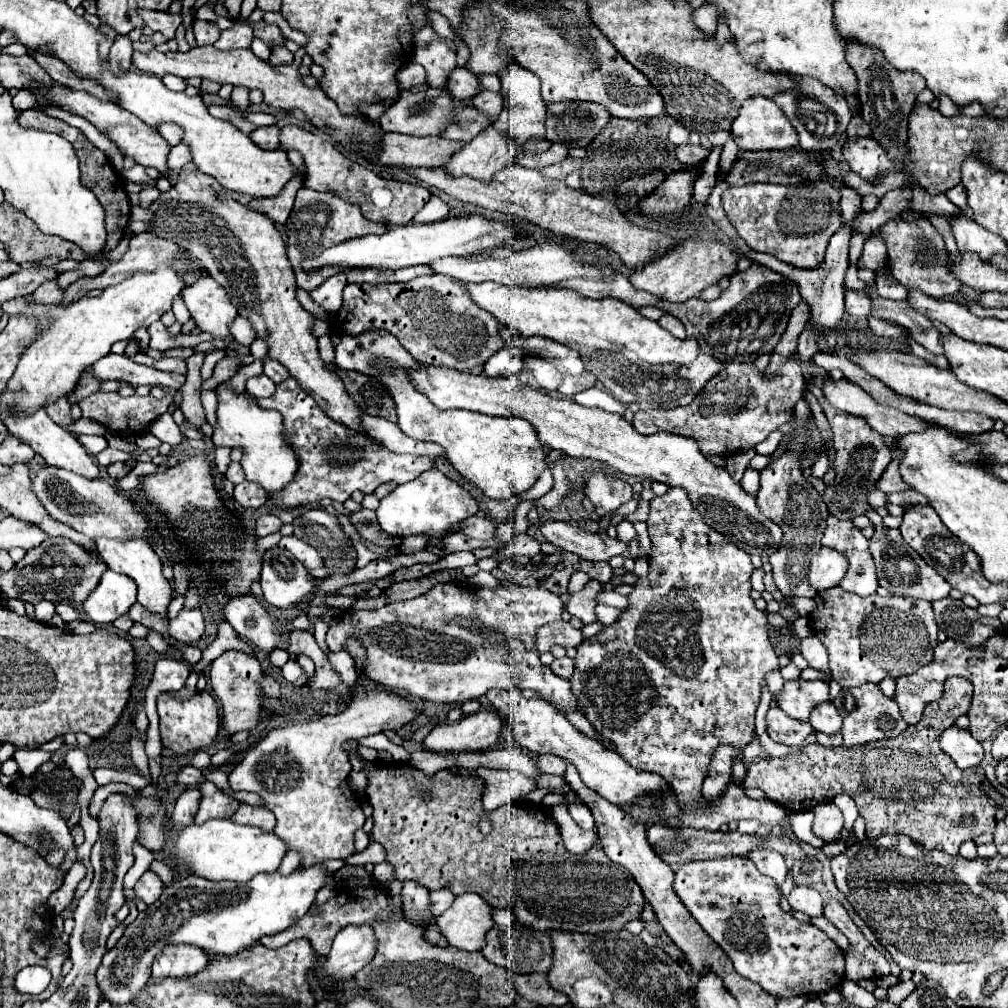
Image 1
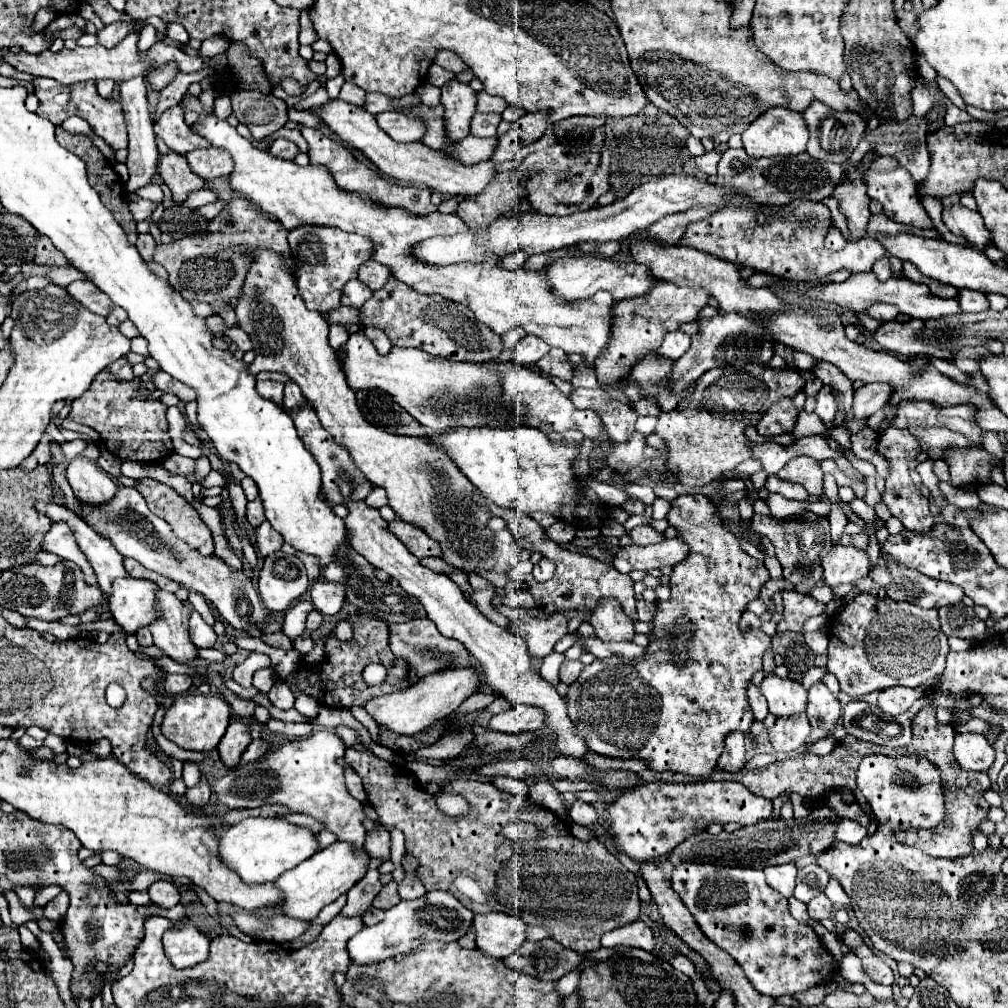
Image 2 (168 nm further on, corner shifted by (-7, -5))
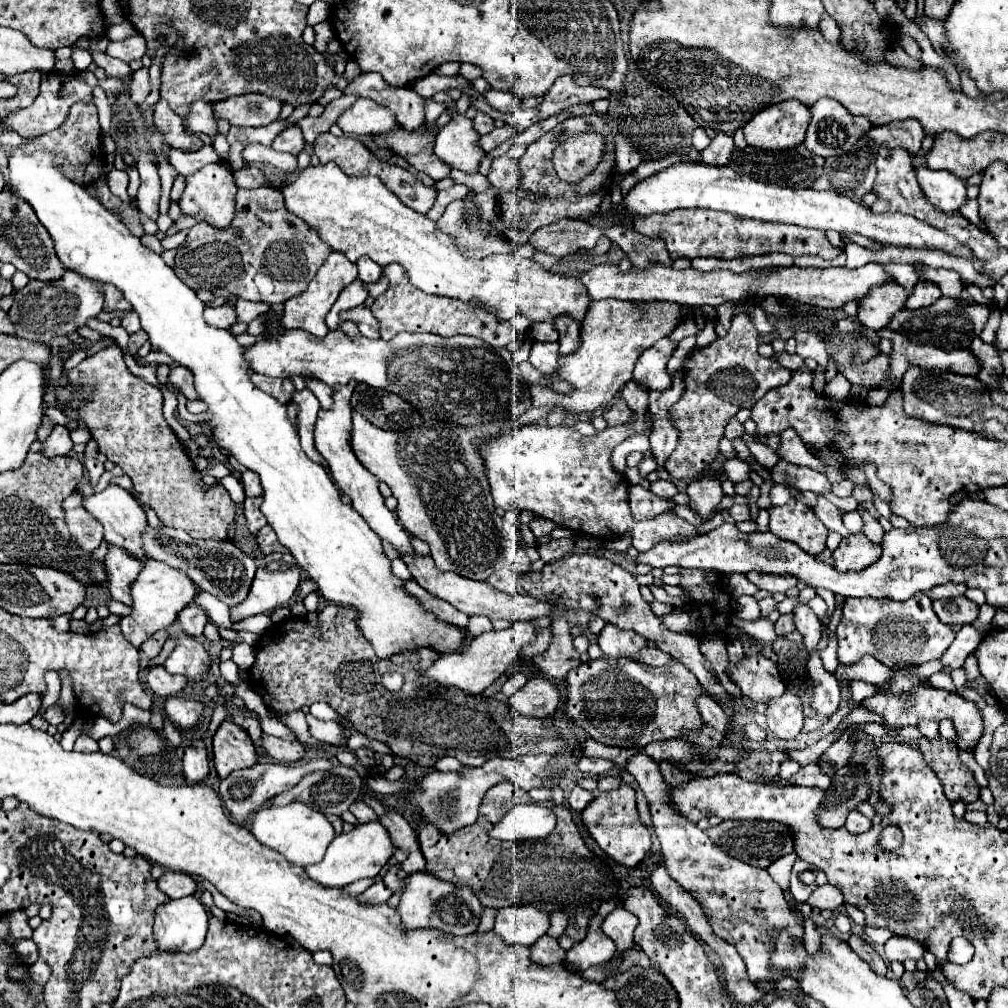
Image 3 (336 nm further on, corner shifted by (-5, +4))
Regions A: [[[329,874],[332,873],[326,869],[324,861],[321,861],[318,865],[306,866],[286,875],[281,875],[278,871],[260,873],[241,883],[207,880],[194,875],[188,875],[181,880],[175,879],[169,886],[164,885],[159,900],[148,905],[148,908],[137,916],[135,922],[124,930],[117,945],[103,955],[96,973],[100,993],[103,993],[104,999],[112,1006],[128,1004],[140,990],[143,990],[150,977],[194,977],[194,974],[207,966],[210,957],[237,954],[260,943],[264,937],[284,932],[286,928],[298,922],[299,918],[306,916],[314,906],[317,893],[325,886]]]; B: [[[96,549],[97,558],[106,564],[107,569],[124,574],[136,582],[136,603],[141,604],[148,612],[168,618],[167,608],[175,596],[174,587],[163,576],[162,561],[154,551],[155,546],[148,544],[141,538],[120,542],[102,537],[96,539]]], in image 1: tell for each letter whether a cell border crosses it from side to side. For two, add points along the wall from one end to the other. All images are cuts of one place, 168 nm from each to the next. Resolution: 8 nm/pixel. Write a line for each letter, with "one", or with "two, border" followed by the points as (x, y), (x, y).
A: two, border (209, 957), (196, 945), (170, 944), (153, 959), (151, 963), (152, 976)
B: one

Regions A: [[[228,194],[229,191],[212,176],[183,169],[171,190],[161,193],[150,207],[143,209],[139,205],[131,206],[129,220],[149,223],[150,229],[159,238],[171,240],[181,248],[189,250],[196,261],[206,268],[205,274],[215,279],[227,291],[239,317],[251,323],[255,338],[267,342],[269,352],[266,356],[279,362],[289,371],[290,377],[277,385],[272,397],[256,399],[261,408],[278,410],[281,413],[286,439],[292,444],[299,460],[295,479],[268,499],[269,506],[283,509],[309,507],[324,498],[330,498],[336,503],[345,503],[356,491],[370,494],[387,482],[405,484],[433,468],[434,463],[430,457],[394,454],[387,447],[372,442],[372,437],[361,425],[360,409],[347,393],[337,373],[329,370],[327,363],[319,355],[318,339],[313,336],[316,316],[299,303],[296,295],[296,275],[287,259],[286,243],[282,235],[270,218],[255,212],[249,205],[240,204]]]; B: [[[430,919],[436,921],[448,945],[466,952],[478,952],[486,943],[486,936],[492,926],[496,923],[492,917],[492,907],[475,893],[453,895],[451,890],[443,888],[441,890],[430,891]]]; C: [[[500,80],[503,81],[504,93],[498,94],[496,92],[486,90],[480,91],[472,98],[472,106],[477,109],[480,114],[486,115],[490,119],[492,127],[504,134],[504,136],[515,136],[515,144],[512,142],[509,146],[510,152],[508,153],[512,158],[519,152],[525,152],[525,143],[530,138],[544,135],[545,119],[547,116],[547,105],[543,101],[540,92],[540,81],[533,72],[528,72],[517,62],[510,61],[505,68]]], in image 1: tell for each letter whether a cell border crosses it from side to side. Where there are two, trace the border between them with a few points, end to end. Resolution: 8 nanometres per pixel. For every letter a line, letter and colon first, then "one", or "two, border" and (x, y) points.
A: two, border (290, 377), (311, 396), (328, 417), (353, 430), (365, 433)
B: two, border (456, 897), (446, 909), (435, 920)
C: two, border (503, 94), (502, 109), (492, 123)

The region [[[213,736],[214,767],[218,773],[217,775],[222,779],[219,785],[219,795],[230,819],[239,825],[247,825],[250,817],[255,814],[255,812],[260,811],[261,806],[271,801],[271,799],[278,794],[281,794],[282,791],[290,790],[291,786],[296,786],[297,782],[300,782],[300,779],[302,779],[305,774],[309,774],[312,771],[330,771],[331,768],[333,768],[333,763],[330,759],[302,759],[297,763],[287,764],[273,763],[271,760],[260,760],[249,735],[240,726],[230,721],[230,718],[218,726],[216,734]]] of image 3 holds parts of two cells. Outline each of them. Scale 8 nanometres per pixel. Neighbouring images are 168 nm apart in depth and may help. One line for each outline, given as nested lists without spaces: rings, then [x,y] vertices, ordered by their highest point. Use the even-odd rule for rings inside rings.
[[[230,718],[218,726],[214,736],[214,767],[221,779],[231,772],[251,768],[260,760],[249,735]]]
[[[302,759],[297,763],[287,764],[273,763],[271,760],[259,760],[251,768],[236,770],[231,772],[227,778],[222,779],[219,785],[219,795],[230,819],[236,824],[247,825],[250,817],[255,812],[260,811],[261,806],[281,794],[282,791],[290,790],[291,786],[296,786],[305,774],[312,771],[330,771],[331,768],[333,768],[333,763],[330,759]]]

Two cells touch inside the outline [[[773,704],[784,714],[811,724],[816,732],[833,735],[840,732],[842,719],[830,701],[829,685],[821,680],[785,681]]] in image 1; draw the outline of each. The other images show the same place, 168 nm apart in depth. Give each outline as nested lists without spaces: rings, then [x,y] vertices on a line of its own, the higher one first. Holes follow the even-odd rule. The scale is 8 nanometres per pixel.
[[[798,678],[785,681],[780,691],[773,704],[787,716],[799,721],[808,722],[815,706],[820,702],[830,701],[829,685],[821,680],[808,681]]]
[[[832,701],[820,702],[818,706],[815,706],[808,721],[816,732],[829,735],[840,732],[842,726],[841,716]]]

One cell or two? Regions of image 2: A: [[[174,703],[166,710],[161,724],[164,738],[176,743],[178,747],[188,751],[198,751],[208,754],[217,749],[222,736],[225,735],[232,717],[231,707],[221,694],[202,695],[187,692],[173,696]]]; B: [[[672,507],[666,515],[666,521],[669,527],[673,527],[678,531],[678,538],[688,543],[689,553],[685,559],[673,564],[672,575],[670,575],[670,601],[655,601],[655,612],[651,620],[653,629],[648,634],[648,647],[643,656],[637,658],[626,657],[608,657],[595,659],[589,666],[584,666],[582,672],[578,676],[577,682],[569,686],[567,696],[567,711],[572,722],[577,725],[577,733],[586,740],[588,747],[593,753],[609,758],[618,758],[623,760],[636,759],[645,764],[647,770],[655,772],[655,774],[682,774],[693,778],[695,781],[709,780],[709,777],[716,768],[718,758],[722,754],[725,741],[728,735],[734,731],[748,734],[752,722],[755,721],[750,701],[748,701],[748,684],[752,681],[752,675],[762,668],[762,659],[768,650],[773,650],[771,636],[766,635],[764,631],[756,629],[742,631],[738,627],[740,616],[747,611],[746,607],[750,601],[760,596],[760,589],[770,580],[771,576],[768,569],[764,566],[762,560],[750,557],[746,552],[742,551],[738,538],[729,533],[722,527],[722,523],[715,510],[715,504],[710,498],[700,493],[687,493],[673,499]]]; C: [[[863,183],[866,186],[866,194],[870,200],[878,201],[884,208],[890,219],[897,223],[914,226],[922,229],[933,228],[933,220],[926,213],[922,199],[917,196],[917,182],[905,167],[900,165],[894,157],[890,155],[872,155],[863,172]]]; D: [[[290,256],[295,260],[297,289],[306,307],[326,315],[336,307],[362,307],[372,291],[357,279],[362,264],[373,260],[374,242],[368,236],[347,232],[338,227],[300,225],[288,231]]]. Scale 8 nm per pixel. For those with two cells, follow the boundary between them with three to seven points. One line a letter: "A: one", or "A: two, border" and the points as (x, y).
A: one
B: one
C: one
D: two, border (356, 278), (350, 279), (343, 286), (339, 296), (339, 303), (341, 305)

